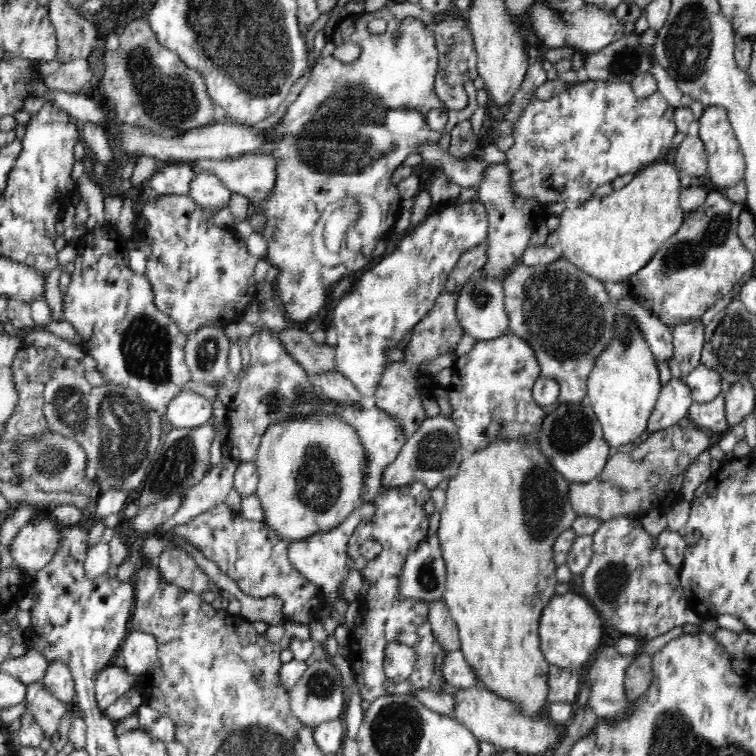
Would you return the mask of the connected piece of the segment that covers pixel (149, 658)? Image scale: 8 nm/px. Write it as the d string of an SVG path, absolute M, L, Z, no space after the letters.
M133 630L127 633L120 652L130 674L146 677L158 658L158 643L154 634Z

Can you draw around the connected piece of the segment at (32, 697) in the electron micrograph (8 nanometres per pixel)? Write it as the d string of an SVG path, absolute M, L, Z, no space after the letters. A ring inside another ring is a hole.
M43 681L26 685L26 703L33 719L42 727L44 736L51 738L58 730L60 718L69 707L43 687Z

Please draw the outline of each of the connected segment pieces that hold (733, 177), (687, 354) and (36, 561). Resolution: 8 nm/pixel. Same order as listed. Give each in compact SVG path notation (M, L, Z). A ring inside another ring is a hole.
M708 106L698 122L698 135L704 143L707 154L708 176L715 188L723 191L740 183L746 172L745 153L742 152L727 114L726 108Z
M701 320L681 324L672 328L673 357L680 364L684 378L701 363L701 352L705 343L705 326Z
M38 517L24 526L8 546L14 558L13 564L28 572L29 575L45 568L60 542L60 535L56 535L55 524L56 521L52 517Z

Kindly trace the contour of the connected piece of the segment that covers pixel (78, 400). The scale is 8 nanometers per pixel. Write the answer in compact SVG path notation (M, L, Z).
M66 367L51 373L42 397L47 427L66 438L76 439L84 447L90 472L103 489L113 488L113 490L129 492L140 486L140 482L144 481L144 476L152 460L158 456L158 450L162 445L160 443L162 412L147 407L136 391L127 390L114 383L94 387L86 381L84 374Z

